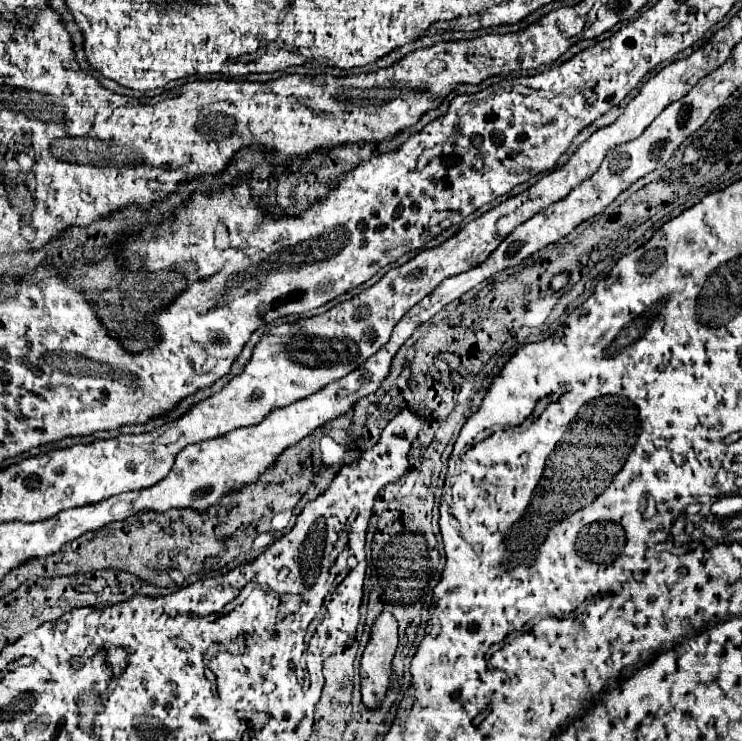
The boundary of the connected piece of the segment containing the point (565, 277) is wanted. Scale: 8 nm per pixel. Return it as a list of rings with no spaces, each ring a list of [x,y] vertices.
[[[559,272],[559,274],[555,274],[553,280],[551,280],[551,284],[549,284],[551,292],[559,292],[559,290],[563,290],[563,288],[569,284],[569,278],[571,278],[569,272]]]

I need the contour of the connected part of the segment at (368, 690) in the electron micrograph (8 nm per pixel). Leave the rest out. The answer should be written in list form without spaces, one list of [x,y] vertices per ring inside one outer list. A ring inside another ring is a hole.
[[[383,612],[373,628],[361,658],[361,694],[369,710],[379,710],[391,682],[391,660],[397,650],[397,620]]]

